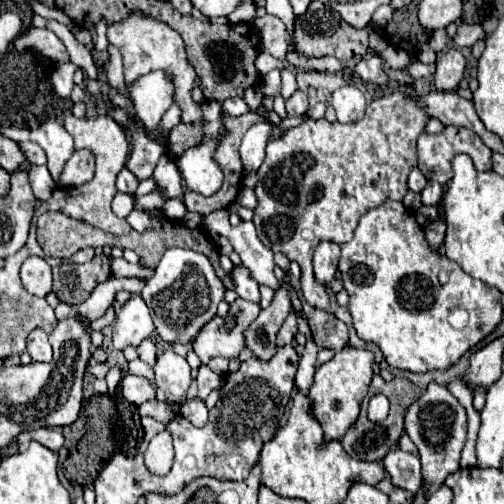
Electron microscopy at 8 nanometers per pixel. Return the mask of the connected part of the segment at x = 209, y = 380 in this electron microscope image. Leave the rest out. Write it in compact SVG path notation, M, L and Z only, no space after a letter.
M200 366L198 372L198 398L206 400L206 396L212 390L220 390L224 386L224 378L216 372L212 372L208 366Z

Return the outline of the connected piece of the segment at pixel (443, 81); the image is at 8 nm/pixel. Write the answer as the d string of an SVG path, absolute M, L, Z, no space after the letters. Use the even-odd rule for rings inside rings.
M450 48L446 54L440 56L440 62L436 64L434 82L438 90L456 90L460 80L466 72L466 58L460 50Z

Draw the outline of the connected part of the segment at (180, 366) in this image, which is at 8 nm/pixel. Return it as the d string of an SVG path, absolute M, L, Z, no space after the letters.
M174 350L160 352L154 364L154 372L156 372L156 384L158 388L162 388L168 400L182 402L186 398L188 386L192 382L186 358L178 356Z

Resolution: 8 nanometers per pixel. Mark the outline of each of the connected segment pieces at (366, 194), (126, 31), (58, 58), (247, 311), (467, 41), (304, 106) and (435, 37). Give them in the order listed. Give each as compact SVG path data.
M390 92L390 94L384 94L382 98L374 98L374 102L370 102L366 109L366 114L362 120L358 122L352 122L352 124L340 124L340 122L334 122L330 124L326 118L322 120L312 120L308 118L306 122L302 122L300 126L296 128L290 128L282 138L278 140L272 140L268 142L266 146L266 160L264 164L260 166L258 170L258 186L256 186L256 198L258 198L258 208L254 210L254 226L258 230L258 238L262 240L262 244L270 246L274 252L282 252L288 256L288 260L294 260L302 266L302 296L304 300L314 306L314 308L320 308L320 310L328 310L330 308L330 298L326 288L322 284L316 284L316 278L312 276L312 252L314 248L322 242L322 240L330 240L330 242L338 242L338 244L344 244L348 240L352 240L352 234L356 230L356 224L360 220L360 216L364 212L368 212L370 208L376 208L380 206L386 198L390 200L402 200L404 194L408 192L408 174L412 168L416 168L416 140L418 136L424 132L424 126L426 122L430 120L430 116L424 112L424 108L418 104L418 98L416 96L410 96L406 92Z
M132 14L128 20L112 24L112 28L108 30L108 42L120 48L122 52L124 76L128 84L132 84L140 76L150 74L154 70L162 70L164 74L170 76L170 80L196 80L196 72L188 64L188 58L184 52L182 36L160 20L152 20L142 14Z
M30 28L26 34L14 40L16 48L36 48L42 56L52 58L54 62L68 62L68 52L62 40L50 32L50 30L40 30L40 28Z
M238 298L226 318L212 318L192 340L192 350L206 364L214 356L236 358L244 350L244 328L258 316L260 306Z
M460 24L452 40L458 48L462 48L462 46L472 46L480 38L484 38L484 30L480 24Z
M296 90L292 98L288 98L286 102L286 110L288 116L302 116L308 112L308 96L302 90Z
M438 29L432 32L431 37L429 39L430 47L433 48L436 52L441 51L444 49L448 42L449 37L445 29Z

